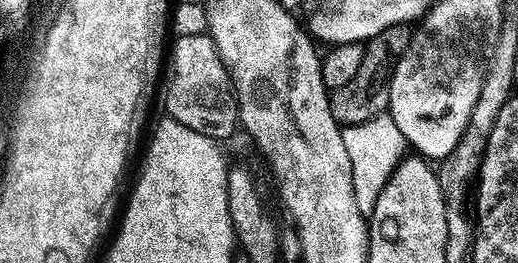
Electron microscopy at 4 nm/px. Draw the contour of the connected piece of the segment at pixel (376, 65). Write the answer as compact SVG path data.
M397 23L380 33L376 37L366 40L364 46L364 62L360 65L356 77L348 81L348 85L342 85L340 89L330 92L330 108L332 117L340 125L356 126L378 115L387 114L390 106L390 78L394 76L394 64L408 49L410 44L411 28L405 23Z

